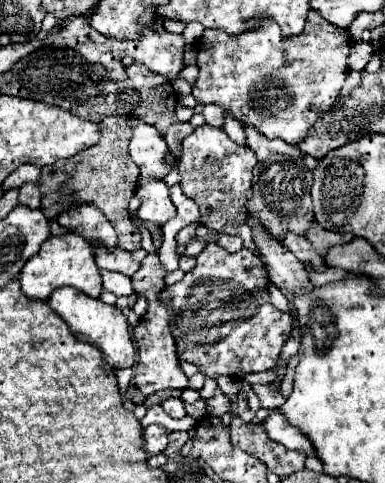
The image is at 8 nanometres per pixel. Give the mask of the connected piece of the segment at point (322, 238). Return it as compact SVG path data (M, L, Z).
M316 220L312 222L312 228L308 228L308 232L304 234L310 242L312 242L312 246L316 248L316 252L324 258L324 254L326 254L326 250L330 248L330 246L334 246L334 244L344 244L344 242L350 242L354 236L352 234L340 234L340 232L328 232L328 230L324 230L324 228L320 228L318 224L316 224Z

